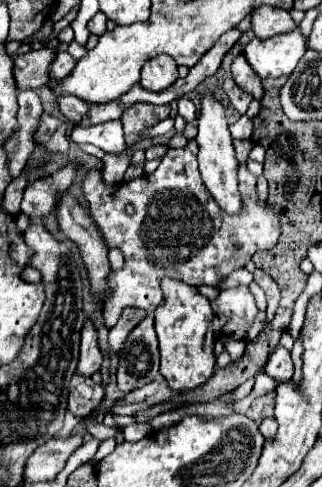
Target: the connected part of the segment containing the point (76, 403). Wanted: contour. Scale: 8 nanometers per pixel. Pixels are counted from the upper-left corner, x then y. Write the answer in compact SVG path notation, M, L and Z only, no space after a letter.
M74 375L70 383L70 395L68 395L68 411L76 417L90 417L102 403L104 389L102 385L94 383L90 377L84 379L80 375Z

